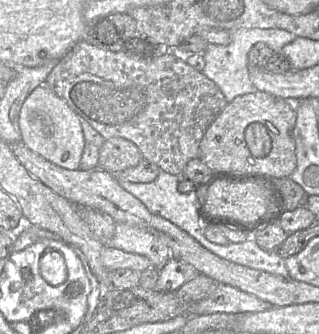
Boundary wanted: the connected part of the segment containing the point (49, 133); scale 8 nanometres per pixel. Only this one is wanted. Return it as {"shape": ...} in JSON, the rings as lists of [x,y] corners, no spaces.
{"shape":[[[46,84],[36,87],[25,99],[19,115],[21,142],[44,159],[67,170],[80,169],[85,138],[80,116]]]}

